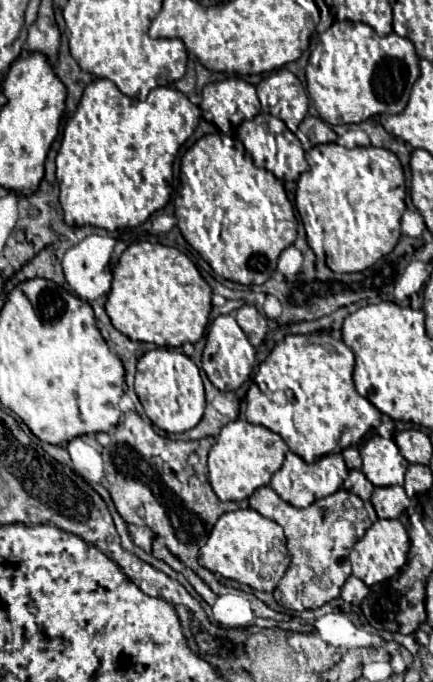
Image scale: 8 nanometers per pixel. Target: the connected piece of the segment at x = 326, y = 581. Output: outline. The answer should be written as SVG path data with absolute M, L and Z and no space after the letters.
M262 486L250 496L250 508L266 518L272 518L284 528L292 564L276 586L274 598L286 610L314 610L338 598L342 584L352 574L348 558L350 548L376 520L372 504L346 490L338 490L326 498L320 498L308 508L294 508L284 502L270 486Z

